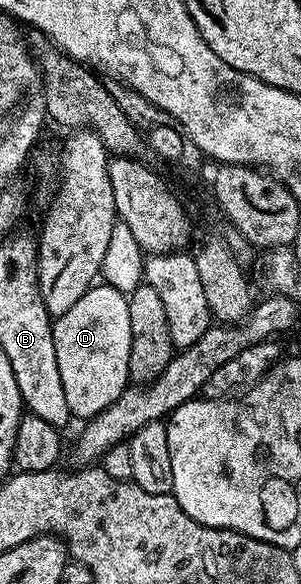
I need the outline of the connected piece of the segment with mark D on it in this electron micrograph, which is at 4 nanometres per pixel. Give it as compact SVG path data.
M109 289L109 297L87 295L61 317L53 321L55 355L59 359L59 375L63 379L63 395L67 395L67 407L74 418L88 419L99 415L130 384L129 360L131 359L131 311L129 298L117 289Z

